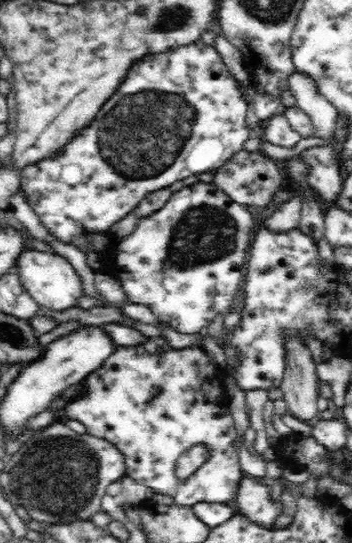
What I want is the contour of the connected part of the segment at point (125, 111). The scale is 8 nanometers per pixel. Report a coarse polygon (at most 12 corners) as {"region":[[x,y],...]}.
{"region":[[202,39],[143,55],[89,126],[25,166],[47,229],[103,252],[147,193],[244,149]]}

